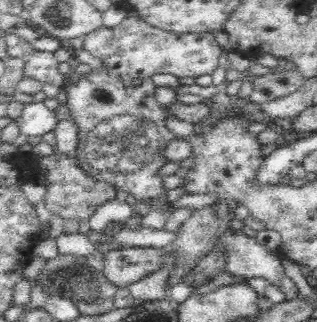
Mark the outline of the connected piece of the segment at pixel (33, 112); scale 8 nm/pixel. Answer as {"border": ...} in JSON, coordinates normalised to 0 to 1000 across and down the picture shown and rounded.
{"border":[[[98,317],[76,326],[73,348],[54,366],[66,413],[88,425],[136,422],[174,398],[183,366],[180,342],[148,335],[142,317]]]}

